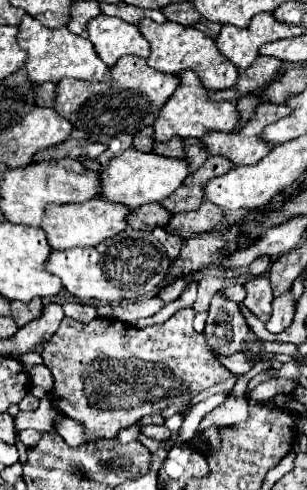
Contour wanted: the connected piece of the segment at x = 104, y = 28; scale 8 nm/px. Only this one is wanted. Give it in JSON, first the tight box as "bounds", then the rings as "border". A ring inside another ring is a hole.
{"bounds":[87,16,151,66],"border":[[[97,16],[87,26],[87,38],[93,42],[97,54],[107,66],[113,66],[121,56],[135,54],[149,58],[151,46],[135,24],[111,16]]]}

